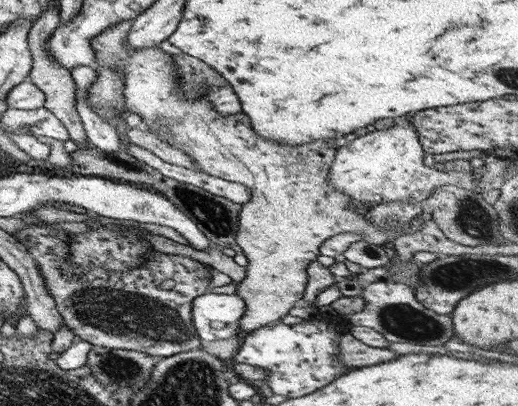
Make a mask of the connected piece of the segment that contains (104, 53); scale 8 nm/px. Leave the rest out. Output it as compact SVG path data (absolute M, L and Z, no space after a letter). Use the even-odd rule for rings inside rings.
M119 21L103 29L99 35L95 35L89 41L93 54L95 54L93 65L123 70L125 111L137 113L141 118L140 128L147 129L161 141L187 154L200 172L243 185L250 191L249 201L241 205L241 210L237 215L238 229L234 238L236 245L240 247L247 259L245 278L236 284L236 290L233 292L237 297L241 297L244 304L243 314L237 322L239 334L241 331L250 332L261 326L271 325L279 321L295 305L300 304L303 289L308 280L305 269L309 262L319 255L320 244L329 237L339 233L357 233L362 236L363 241L371 245L389 243L397 237L390 232L379 232L363 215L353 211L353 204L349 197L335 192L332 187L326 185L328 170L335 155L335 147L331 142L319 139L311 143L301 143L297 147L277 145L273 141L265 141L259 135L255 135L245 113L219 115L205 97L193 97L191 101L181 99L177 95L177 92L181 91L177 89L177 79L175 79L177 73L173 65L173 55L162 52L157 45L139 49L139 51L129 49L125 41L129 26L131 26L131 21ZM161 130L165 130L164 135L159 135Z

